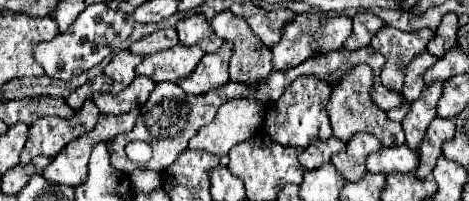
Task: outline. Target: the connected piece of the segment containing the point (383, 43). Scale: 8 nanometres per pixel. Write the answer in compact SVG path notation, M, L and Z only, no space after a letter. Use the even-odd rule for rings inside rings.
M383 26L381 32L377 32L371 40L373 50L381 52L387 58L381 72L383 86L389 86L391 90L401 90L405 66L415 54L427 50L427 44L429 40L433 40L433 36L435 32L429 28L417 32L401 32L393 26Z

